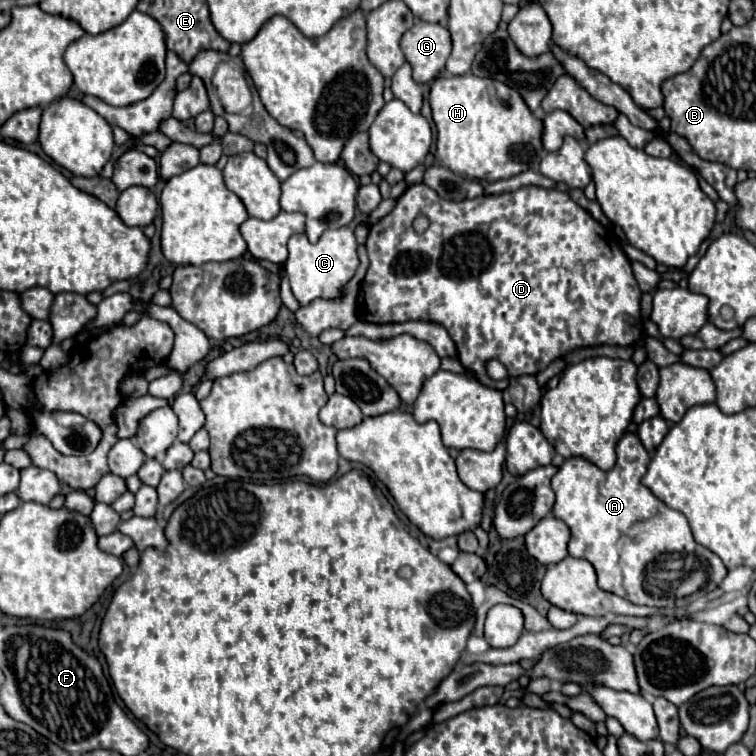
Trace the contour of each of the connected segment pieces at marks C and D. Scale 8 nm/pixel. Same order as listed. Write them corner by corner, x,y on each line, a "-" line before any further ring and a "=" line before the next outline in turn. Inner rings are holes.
350,227
326,229
318,243
310,243
304,233
292,235
288,241
290,257
286,261
286,273
290,279
290,287
300,305
308,305
314,299
336,299
340,297
344,285
352,279
358,267
356,255
356,237
=
424,183
412,185
404,191
404,195
396,201
396,207
392,213
388,213
384,219
380,219
376,225
370,227
368,235
368,257
370,257
370,269
362,281
360,293
358,293
358,303
356,303
356,315
362,321
370,323
404,323
404,321
432,321
442,325
450,337
456,343
458,349
458,359
464,365
464,369
472,371
476,379
492,389
504,391
508,387
508,381
494,381
486,375
484,363
488,359
498,359
500,363
508,369
510,377
520,377
520,375
536,375
542,369
546,369
554,359
564,357
566,353
578,349
578,347
594,347
594,345
620,345
620,347
632,347
636,345
642,335
644,335
644,325
640,317
640,289
638,283
632,275
632,267
628,263
628,257
624,255
620,243
612,235
608,239
608,231
594,221
594,217
582,209
578,203
574,203
568,193
556,191
556,189
542,189
542,187
522,187
512,193
500,193
500,195
480,195
476,199
466,199
466,201
446,201
436,195
430,187
-
418,215
426,215
430,221
430,227
424,233
416,233
412,223

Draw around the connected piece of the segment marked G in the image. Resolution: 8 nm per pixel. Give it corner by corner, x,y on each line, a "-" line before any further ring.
416,21
402,37
402,51
412,65
414,81
430,83
446,67
452,51
452,37
444,25

